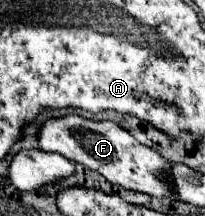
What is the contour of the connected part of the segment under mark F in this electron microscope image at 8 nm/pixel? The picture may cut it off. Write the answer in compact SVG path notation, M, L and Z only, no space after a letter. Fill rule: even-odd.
M75 114L47 120L39 132L39 146L47 152L59 152L69 160L103 174L111 184L119 184L135 192L145 192L155 198L179 200L177 194L171 190L171 184L173 184L171 166L173 164L161 158L153 148L139 144L127 130L123 130L121 126L113 122L85 120ZM163 174L167 178L161 178Z

